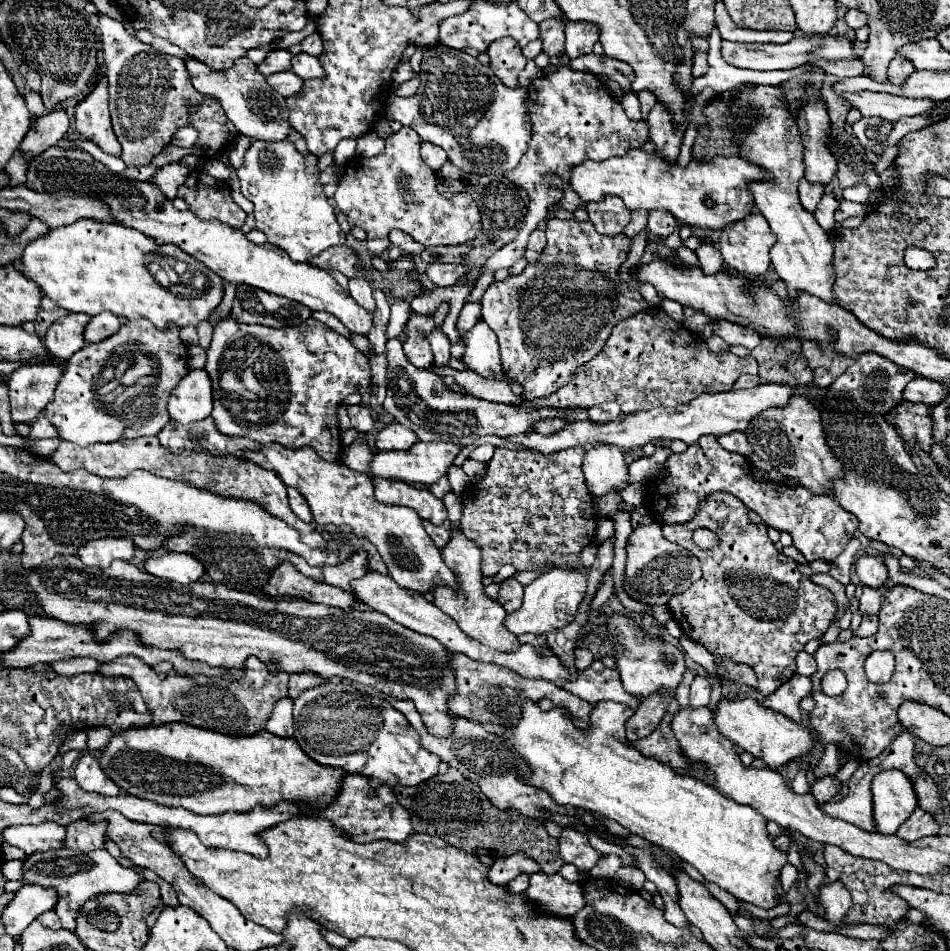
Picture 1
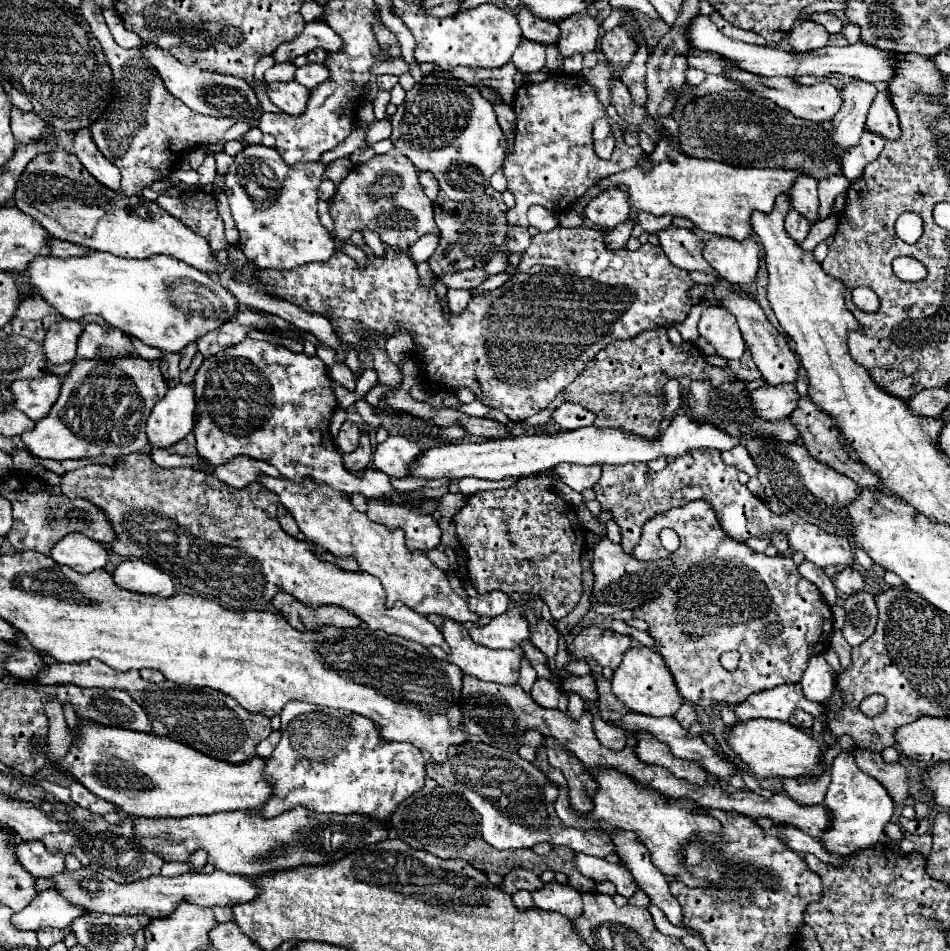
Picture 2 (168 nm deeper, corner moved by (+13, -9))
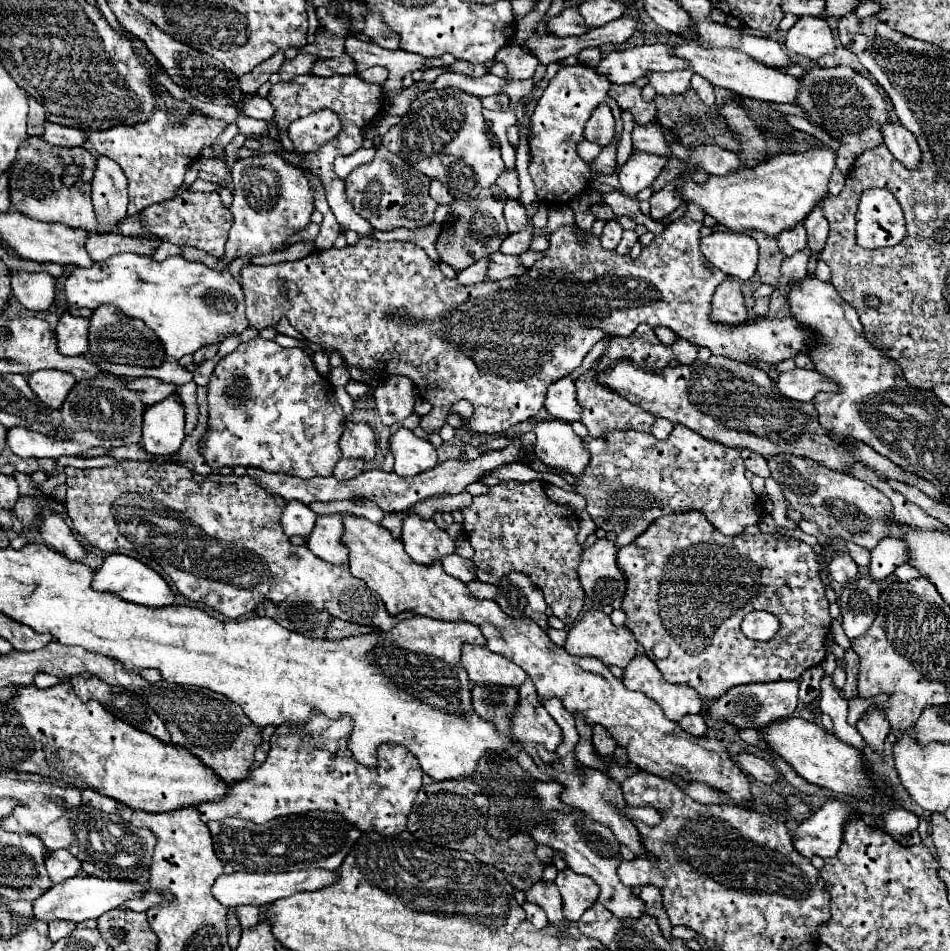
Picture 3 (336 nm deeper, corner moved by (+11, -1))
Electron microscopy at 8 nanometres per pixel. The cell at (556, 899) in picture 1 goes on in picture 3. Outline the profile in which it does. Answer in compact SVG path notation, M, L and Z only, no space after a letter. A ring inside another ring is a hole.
M572 869L558 871L554 881L562 895L562 913L568 921L578 921L582 913L598 899L598 887L586 875L578 875Z

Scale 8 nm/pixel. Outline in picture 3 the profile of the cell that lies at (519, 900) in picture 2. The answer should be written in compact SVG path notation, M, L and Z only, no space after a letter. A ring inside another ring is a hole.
M524 901L524 905L522 905L522 909L526 911L526 915L528 915L528 919L540 929L540 927L544 927L546 923L548 923L548 919L546 919L546 913L544 913L544 909L540 907L540 905L536 905L536 903L530 903L530 901Z

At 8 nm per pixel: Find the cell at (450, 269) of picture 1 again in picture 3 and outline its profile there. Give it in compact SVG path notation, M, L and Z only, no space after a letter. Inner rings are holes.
M492 253L490 255L488 273L486 273L488 279L496 281L496 279L504 279L504 277L514 277L518 273L524 273L524 267L520 265L518 257L504 255L504 253Z

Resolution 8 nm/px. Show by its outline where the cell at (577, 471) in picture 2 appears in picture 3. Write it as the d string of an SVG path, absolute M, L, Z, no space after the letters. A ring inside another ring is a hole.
M540 421L534 427L536 433L536 455L550 467L562 469L570 475L580 475L588 463L590 453L586 451L582 437L564 421Z

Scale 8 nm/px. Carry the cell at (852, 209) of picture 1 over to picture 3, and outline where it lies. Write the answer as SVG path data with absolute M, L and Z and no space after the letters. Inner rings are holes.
M804 247L802 251L794 253L792 257L786 257L782 261L782 281L788 283L788 281L796 281L796 279L802 279L806 277L806 263L808 263L808 257L810 257L810 249Z

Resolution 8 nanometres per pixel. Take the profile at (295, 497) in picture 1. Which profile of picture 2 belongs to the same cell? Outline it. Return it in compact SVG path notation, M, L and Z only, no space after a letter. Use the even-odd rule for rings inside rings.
M278 507L278 521L280 521L280 525L282 525L282 529L288 533L288 535L298 535L298 525L296 525L296 521L294 521L294 517L286 511L286 507Z

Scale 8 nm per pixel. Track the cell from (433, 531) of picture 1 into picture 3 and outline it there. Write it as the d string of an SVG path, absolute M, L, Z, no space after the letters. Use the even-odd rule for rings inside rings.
M456 553L444 557L444 559L442 559L442 565L444 565L444 569L446 569L452 577L460 579L462 583L470 583L470 581L476 579L476 569L473 562L470 561L470 559L458 557Z

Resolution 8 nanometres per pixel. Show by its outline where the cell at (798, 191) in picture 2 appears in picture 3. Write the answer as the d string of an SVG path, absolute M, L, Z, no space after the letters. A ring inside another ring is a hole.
M822 201L806 215L804 227L808 231L808 247L812 249L812 253L820 251L826 243L826 237L828 237L828 221L822 211Z

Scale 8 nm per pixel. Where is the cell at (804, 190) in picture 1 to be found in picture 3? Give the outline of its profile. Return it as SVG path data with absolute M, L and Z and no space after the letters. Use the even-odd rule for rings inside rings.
M800 223L800 225L794 225L792 229L786 229L786 231L782 231L778 235L778 247L780 247L780 251L784 255L792 255L792 253L796 253L796 251L806 247L806 239L808 239L806 229Z

